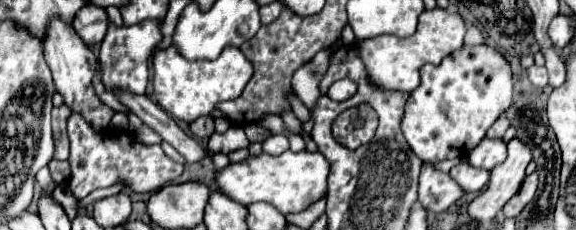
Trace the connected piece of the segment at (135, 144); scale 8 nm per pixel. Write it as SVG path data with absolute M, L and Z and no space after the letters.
M73 112L67 122L67 132L71 140L71 176L67 188L75 198L85 198L89 192L97 188L109 188L113 184L123 182L133 192L155 192L163 188L167 182L175 180L183 172L183 164L173 162L159 144L145 146L131 132L109 132L95 130L79 112Z

